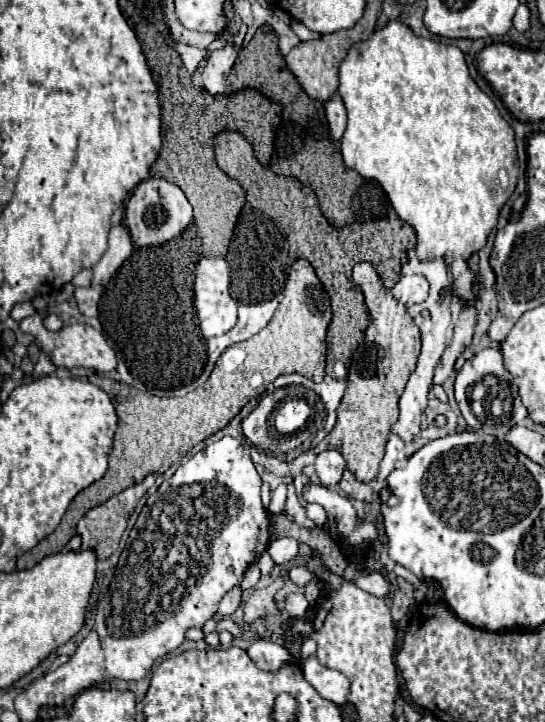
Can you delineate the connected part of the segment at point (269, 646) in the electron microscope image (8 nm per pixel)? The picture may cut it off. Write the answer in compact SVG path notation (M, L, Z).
M255 639L253 645L247 649L249 657L255 661L255 665L263 671L275 671L281 669L287 663L295 663L297 659L287 651L287 647L271 643L267 639Z

